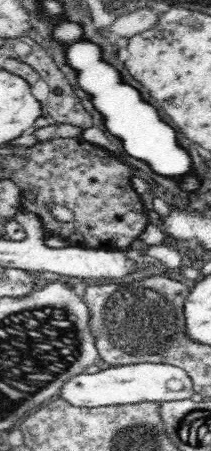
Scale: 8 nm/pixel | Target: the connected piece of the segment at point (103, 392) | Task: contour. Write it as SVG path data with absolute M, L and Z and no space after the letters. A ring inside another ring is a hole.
M127 364L127 366L109 366L107 370L95 374L77 374L65 386L61 386L61 400L71 406L95 410L103 406L121 406L121 404L135 404L135 402L175 402L175 400L191 400L195 394L195 386L191 376L171 364Z

